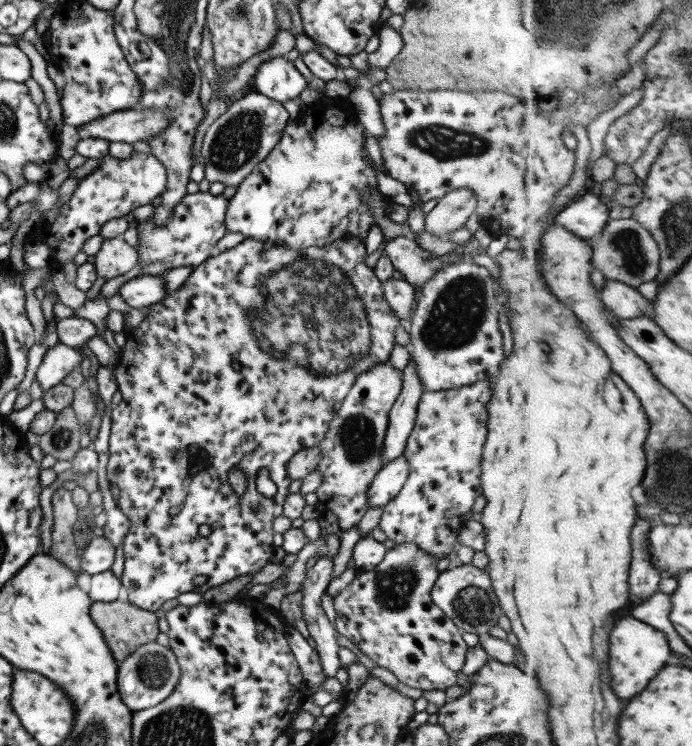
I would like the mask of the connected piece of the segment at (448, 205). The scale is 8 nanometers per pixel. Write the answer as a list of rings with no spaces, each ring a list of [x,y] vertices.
[[[467,188],[450,189],[437,199],[435,206],[425,214],[424,230],[439,240],[449,236],[451,230],[464,226],[476,210],[477,198]]]

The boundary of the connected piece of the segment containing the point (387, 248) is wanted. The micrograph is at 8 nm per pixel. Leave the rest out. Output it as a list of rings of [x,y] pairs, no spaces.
[[[400,235],[389,240],[383,238],[383,254],[387,255],[394,270],[403,275],[404,282],[411,287],[418,287],[419,290],[443,266],[469,261],[490,269],[491,264],[494,264],[486,254],[470,257],[451,252],[435,257],[421,249],[411,236]]]

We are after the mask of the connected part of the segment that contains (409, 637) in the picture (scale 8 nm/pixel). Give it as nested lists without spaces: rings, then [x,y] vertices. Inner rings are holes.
[[[403,542],[403,544],[394,544],[389,550],[386,550],[384,558],[381,562],[378,562],[377,566],[373,570],[367,572],[357,571],[355,576],[351,578],[347,588],[341,588],[341,592],[337,592],[335,596],[332,597],[333,608],[335,610],[335,619],[333,622],[333,628],[341,636],[348,638],[356,647],[360,650],[367,658],[370,658],[381,668],[389,670],[392,672],[400,683],[409,686],[409,688],[420,688],[421,690],[445,690],[449,686],[456,684],[458,679],[457,673],[461,670],[463,666],[466,652],[468,651],[467,645],[461,639],[460,630],[443,614],[440,608],[437,608],[430,598],[430,590],[437,578],[438,572],[435,569],[435,564],[437,563],[437,558],[422,552],[417,548],[417,544],[413,542]]]

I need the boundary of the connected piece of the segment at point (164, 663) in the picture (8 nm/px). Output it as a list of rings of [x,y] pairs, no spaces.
[[[153,641],[138,646],[118,664],[116,685],[119,699],[132,713],[153,708],[167,699],[179,680],[179,665],[169,647]]]

